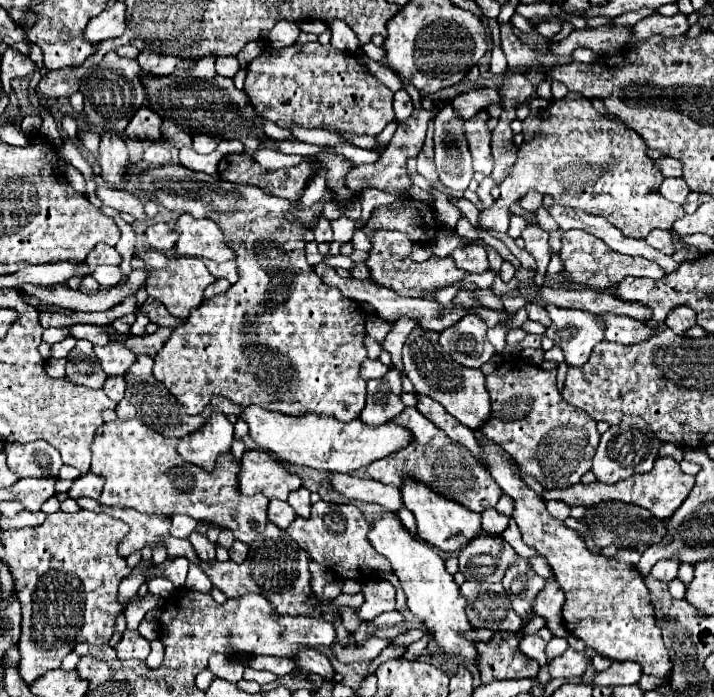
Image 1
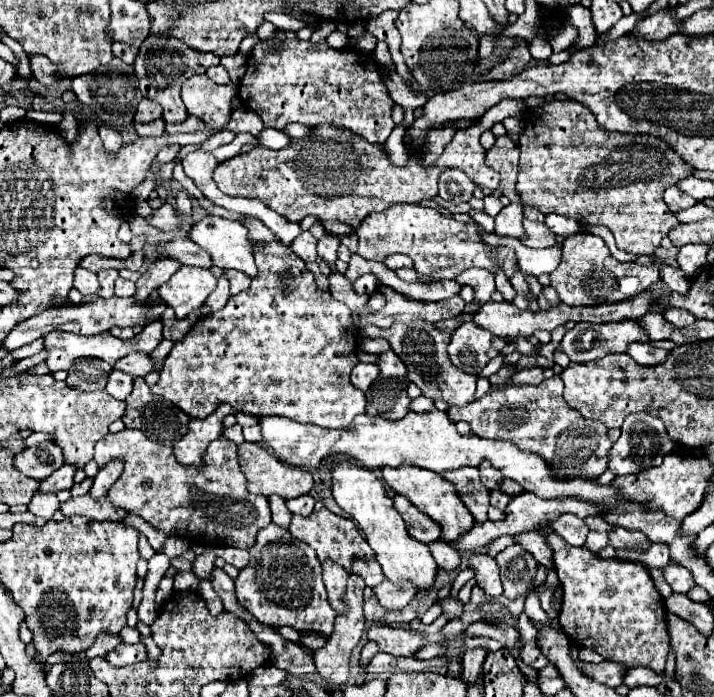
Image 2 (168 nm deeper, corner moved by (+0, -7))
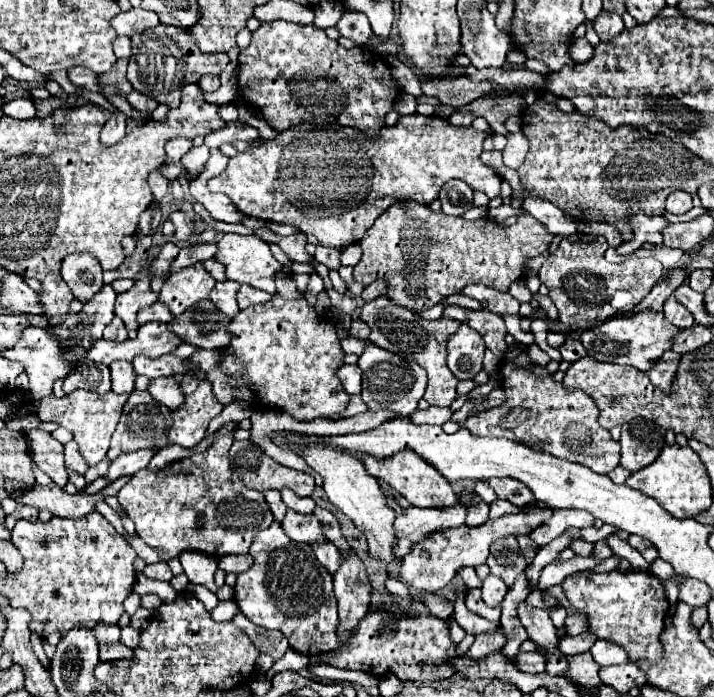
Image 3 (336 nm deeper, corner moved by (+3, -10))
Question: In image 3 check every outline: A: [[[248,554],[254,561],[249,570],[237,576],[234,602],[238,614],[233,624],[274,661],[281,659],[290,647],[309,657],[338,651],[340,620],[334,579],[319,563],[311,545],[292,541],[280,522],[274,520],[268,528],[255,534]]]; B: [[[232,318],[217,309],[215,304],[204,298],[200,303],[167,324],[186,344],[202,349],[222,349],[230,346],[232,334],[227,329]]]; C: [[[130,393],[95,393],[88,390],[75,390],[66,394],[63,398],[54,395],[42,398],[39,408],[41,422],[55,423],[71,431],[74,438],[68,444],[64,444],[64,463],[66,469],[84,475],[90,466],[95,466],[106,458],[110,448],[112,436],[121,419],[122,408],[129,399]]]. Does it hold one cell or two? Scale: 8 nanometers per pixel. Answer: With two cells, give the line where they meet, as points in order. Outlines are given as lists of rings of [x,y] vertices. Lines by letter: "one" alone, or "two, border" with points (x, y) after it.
A: two, border (238, 611), (241, 611), (256, 625), (278, 629), (286, 637), (290, 646)
B: one
C: two, border (72, 441), (76, 443), (78, 450), (90, 465)

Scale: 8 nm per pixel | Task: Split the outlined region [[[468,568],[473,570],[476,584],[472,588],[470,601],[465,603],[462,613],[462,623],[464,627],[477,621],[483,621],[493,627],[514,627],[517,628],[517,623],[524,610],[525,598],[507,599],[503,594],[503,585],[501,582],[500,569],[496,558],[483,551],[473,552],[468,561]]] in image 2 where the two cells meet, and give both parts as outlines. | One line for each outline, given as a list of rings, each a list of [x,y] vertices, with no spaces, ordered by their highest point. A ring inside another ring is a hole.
[[[483,551],[473,552],[468,561],[468,568],[473,570],[476,584],[491,597],[503,594],[500,569],[496,558]]]
[[[478,585],[472,588],[470,601],[465,603],[462,613],[464,627],[477,621],[483,621],[493,627],[514,627],[524,610],[525,598],[507,599],[504,594],[491,597]]]

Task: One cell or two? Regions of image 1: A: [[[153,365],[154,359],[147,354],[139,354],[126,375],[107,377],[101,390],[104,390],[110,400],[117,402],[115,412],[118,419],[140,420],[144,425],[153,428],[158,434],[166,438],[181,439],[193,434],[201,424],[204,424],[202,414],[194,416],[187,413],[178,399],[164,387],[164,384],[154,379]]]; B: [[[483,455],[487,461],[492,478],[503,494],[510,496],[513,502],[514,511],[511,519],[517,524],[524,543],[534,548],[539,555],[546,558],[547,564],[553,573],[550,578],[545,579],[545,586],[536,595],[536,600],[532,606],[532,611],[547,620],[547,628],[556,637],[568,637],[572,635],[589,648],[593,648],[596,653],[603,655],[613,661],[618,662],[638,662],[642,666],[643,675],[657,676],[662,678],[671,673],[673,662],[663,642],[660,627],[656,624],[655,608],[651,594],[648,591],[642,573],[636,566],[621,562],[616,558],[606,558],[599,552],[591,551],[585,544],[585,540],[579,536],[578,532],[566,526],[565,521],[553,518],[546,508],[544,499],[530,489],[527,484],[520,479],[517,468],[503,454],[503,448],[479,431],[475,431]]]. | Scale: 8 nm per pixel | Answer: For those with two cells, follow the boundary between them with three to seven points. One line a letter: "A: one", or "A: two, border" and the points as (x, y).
A: two, border (125, 375), (124, 395), (118, 403)
B: two, border (553, 575), (564, 596), (560, 615), (561, 622), (569, 634)

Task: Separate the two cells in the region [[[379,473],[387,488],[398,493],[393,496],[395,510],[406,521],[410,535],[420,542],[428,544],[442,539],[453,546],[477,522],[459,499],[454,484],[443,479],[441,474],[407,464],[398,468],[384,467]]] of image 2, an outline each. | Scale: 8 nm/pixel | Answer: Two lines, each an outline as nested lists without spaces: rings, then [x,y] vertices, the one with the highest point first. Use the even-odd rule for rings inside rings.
[[[407,464],[398,468],[384,467],[379,473],[389,490],[406,497],[420,512],[438,523],[439,530],[441,530],[439,539],[446,541],[449,545],[453,546],[456,540],[470,531],[477,522],[466,505],[459,499],[454,484],[443,479],[441,474]]]
[[[394,495],[393,503],[395,510],[406,521],[410,535],[413,535],[414,538],[424,544],[439,539],[441,530],[439,530],[438,523],[428,518],[428,515],[420,512],[406,497],[403,495]]]

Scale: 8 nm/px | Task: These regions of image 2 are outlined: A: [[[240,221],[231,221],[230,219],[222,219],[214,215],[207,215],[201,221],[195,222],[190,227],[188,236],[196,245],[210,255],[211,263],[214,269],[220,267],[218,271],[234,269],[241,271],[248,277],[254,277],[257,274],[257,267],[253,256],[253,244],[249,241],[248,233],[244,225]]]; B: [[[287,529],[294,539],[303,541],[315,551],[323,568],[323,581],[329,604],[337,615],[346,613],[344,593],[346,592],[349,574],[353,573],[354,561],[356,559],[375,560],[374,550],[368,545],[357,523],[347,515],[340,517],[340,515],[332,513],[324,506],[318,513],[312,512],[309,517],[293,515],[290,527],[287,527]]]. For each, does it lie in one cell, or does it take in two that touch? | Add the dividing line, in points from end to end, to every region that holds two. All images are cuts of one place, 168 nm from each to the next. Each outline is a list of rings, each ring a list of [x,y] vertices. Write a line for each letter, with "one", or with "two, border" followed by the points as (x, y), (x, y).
A: one
B: two, border (321, 564), (324, 560), (330, 559), (349, 573)

